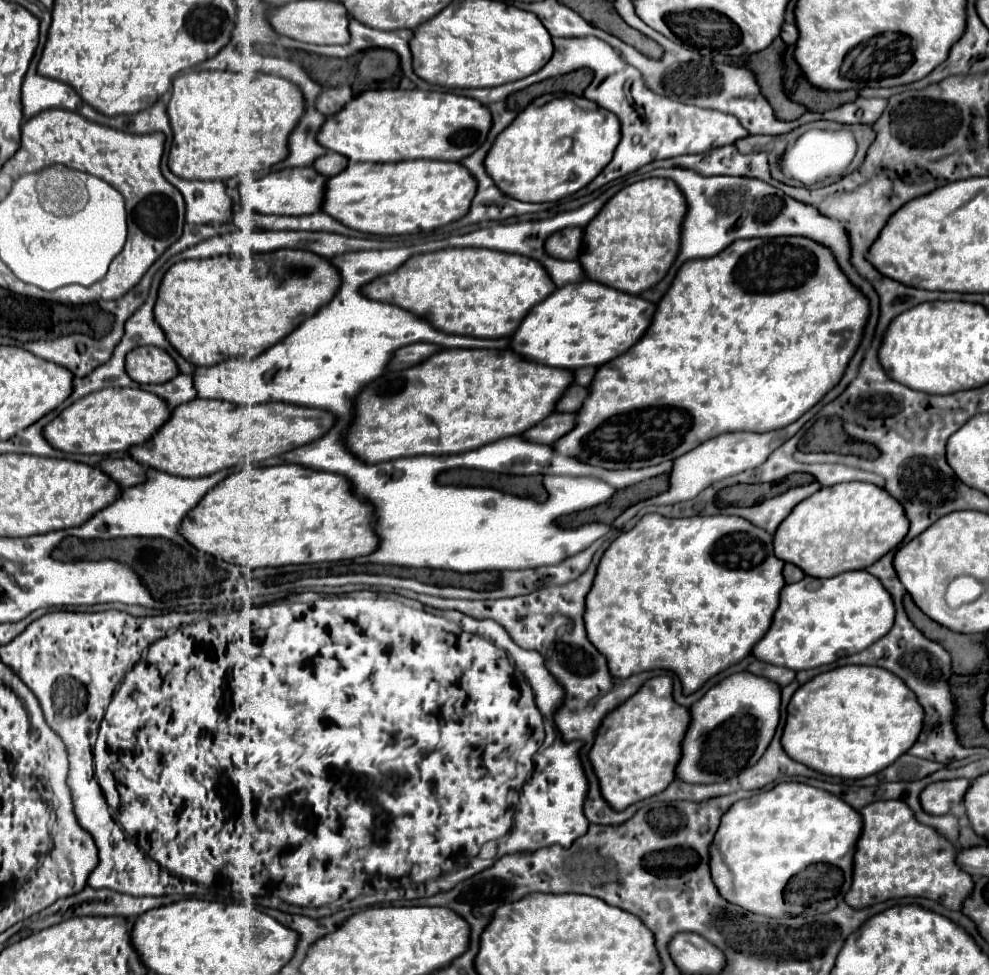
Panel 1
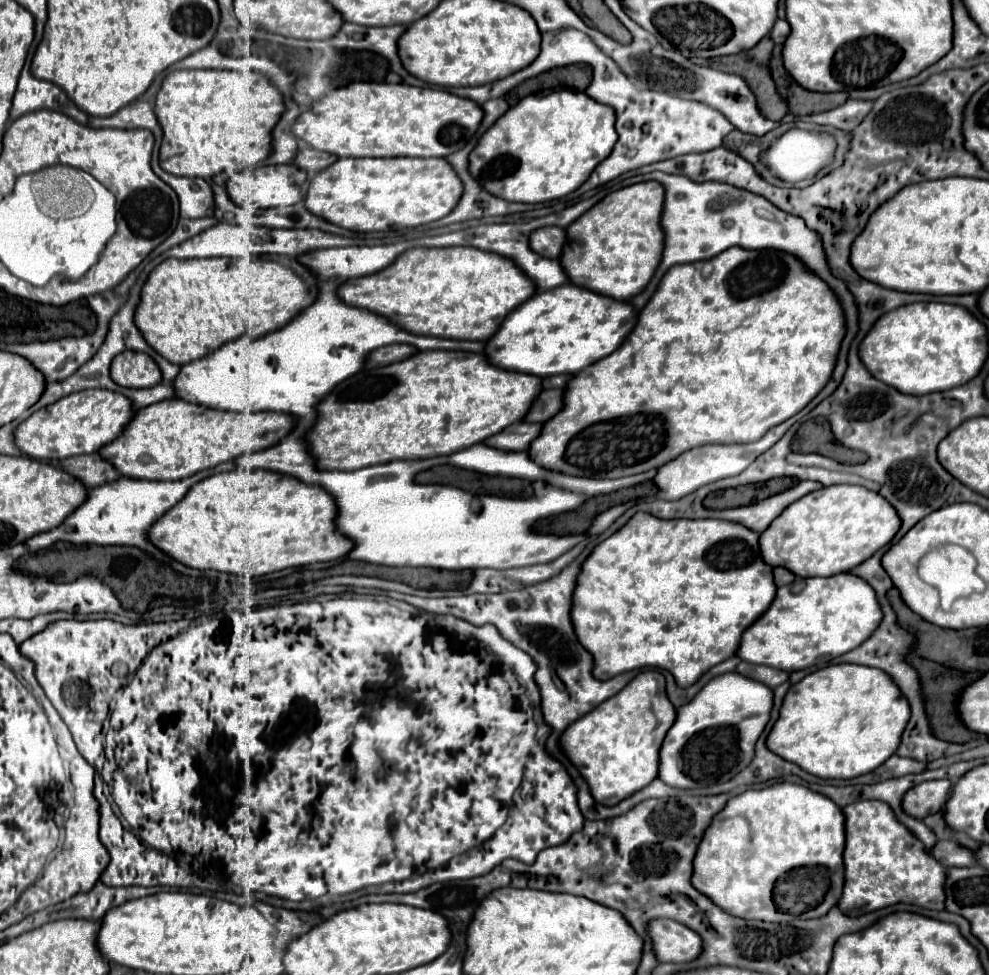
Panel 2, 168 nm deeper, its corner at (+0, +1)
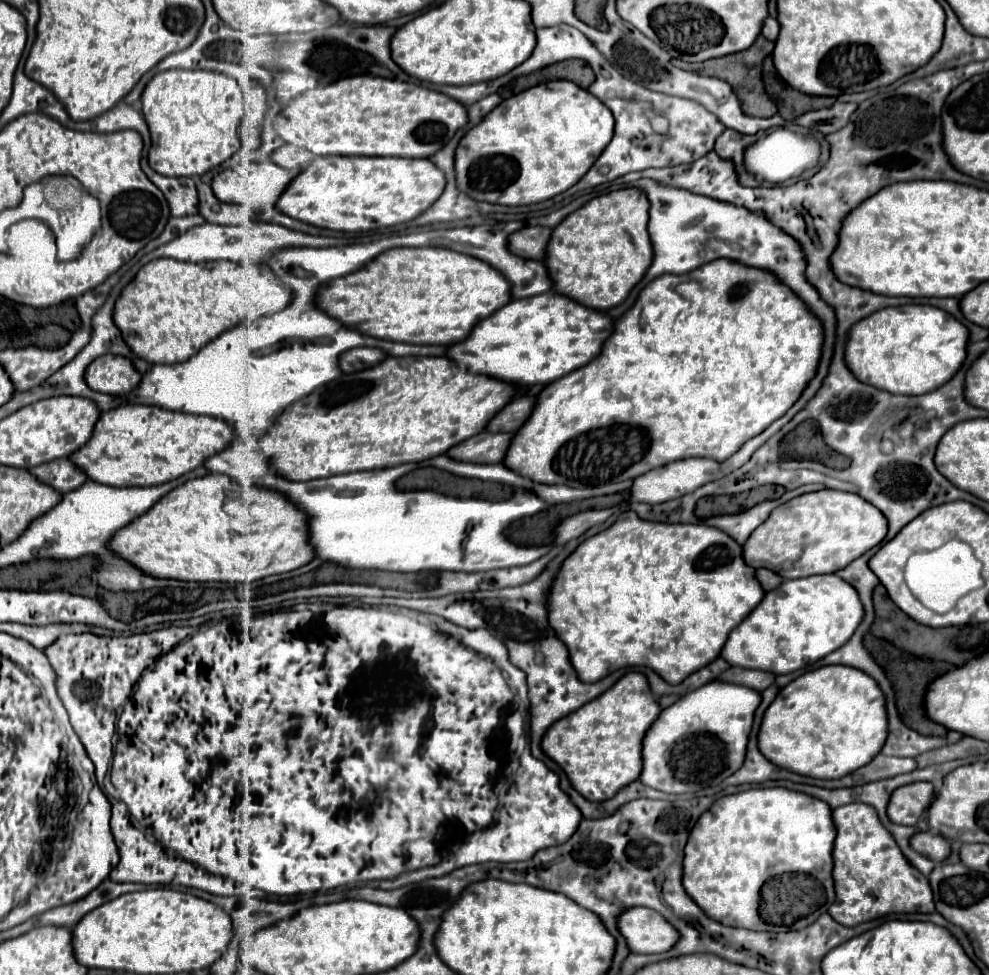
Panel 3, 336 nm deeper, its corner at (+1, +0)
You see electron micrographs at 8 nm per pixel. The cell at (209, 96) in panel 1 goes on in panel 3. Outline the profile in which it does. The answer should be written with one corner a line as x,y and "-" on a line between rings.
162,71
142,93
142,113
152,135
148,163
160,175
204,175
240,149
238,127
244,113
244,95
238,81
224,73

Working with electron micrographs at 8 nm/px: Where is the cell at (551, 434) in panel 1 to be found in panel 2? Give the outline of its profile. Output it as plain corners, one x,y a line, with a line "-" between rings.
517,422
505,430
501,430
497,436
491,436
483,444
499,448
499,450
509,450
509,452
523,452
533,438
541,432
543,424
529,424
529,422

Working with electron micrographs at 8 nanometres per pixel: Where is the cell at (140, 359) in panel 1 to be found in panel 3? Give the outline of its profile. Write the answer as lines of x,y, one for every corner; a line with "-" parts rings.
104,355
86,369
86,381
94,391
108,395
126,395
134,391
142,381
142,373
136,371
128,357

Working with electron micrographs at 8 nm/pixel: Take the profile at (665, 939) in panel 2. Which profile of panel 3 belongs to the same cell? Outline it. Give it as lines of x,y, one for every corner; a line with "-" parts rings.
646,907
624,911
618,919
618,927
632,953
666,953
680,941
680,933
676,933
660,913

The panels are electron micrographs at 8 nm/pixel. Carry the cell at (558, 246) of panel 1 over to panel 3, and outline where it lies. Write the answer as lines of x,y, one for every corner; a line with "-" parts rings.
524,227
508,237
508,247
524,259
544,259
550,237
552,229
548,227

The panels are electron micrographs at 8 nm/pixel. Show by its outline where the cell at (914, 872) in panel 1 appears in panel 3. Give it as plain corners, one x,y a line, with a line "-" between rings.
850,803
834,809
836,825
834,841
834,887
836,901
828,913
842,925
858,923
888,915
888,913
934,913
932,887
914,865
900,853
892,833
880,825
876,809
864,803

